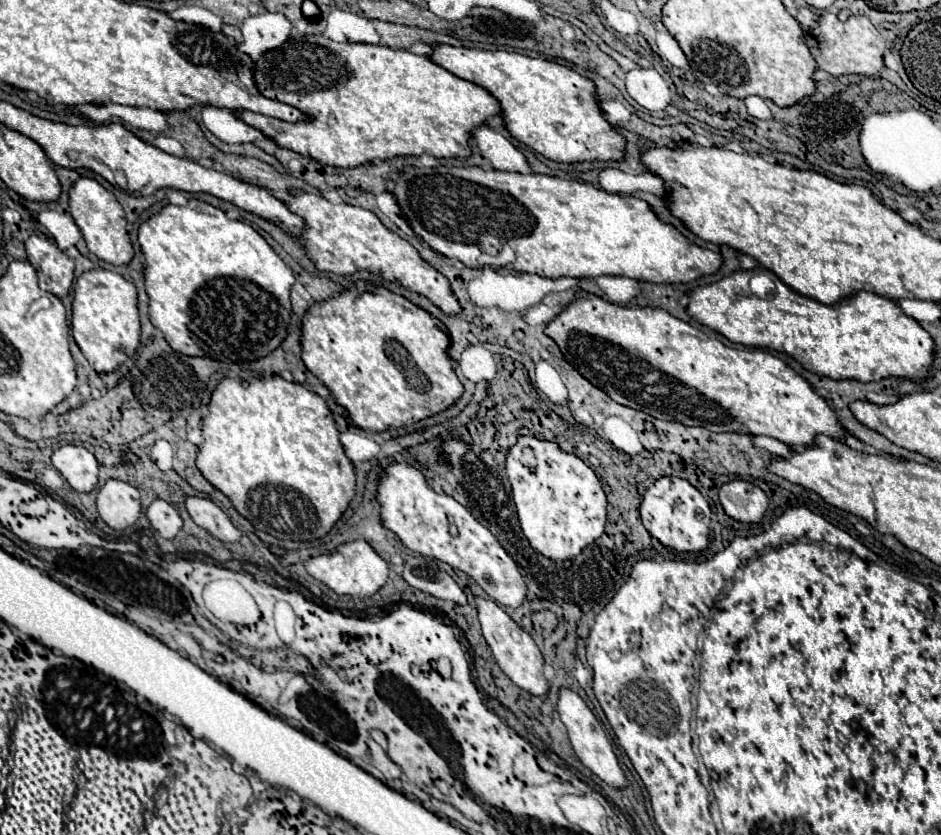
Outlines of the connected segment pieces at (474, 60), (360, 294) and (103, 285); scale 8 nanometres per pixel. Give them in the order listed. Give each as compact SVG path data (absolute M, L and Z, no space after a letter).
M434 45L432 61L456 77L490 91L502 105L502 117L510 135L540 155L560 163L624 161L626 139L604 117L594 81L578 75L574 69L512 51L482 51L450 45Z
M356 281L350 289L344 289L340 297L312 305L306 311L304 319L302 319L302 339L300 339L300 343L302 343L302 361L306 363L306 367L330 389L330 393L338 401L338 405L342 405L346 409L350 423L354 423L356 427L360 427L364 431L384 431L388 427L404 427L408 423L426 419L426 417L430 417L434 413L440 413L446 407L450 407L464 391L460 379L456 377L456 373L452 369L452 359L448 357L450 339L448 339L446 331L440 329L440 321L432 313L428 313L422 307L418 307L416 303L412 303L412 301L392 293L392 291L388 291L386 287L378 287L378 285L368 283L368 281Z
M106 269L84 271L74 285L72 337L98 373L116 371L118 365L128 361L140 345L140 319L134 283Z

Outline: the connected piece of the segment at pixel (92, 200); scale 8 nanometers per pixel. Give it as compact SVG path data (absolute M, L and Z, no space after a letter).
M80 177L72 183L72 187L68 191L68 205L70 205L70 215L74 217L80 233L84 235L86 245L92 255L96 255L98 259L112 263L112 265L130 263L134 251L132 251L128 231L126 231L124 209L108 189L104 189L92 177Z

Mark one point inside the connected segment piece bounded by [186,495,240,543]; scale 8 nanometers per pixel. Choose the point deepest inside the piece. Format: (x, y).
(204, 511)

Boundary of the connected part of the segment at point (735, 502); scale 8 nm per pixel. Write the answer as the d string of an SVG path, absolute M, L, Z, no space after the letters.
M744 479L724 483L720 487L720 503L732 519L744 523L758 523L768 509L766 493L758 485Z

